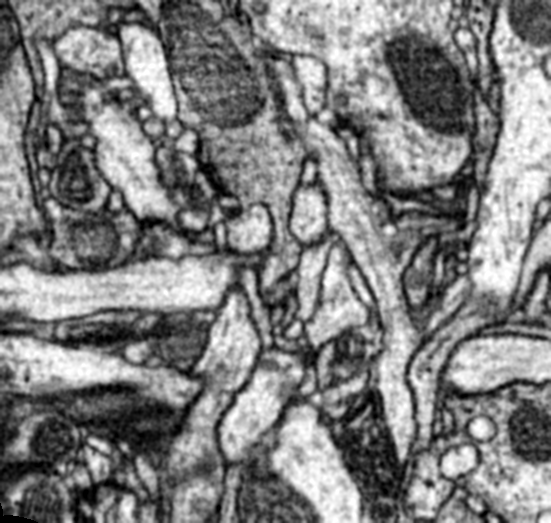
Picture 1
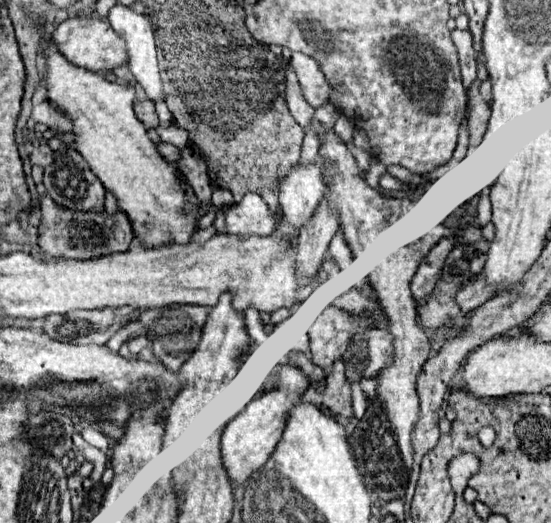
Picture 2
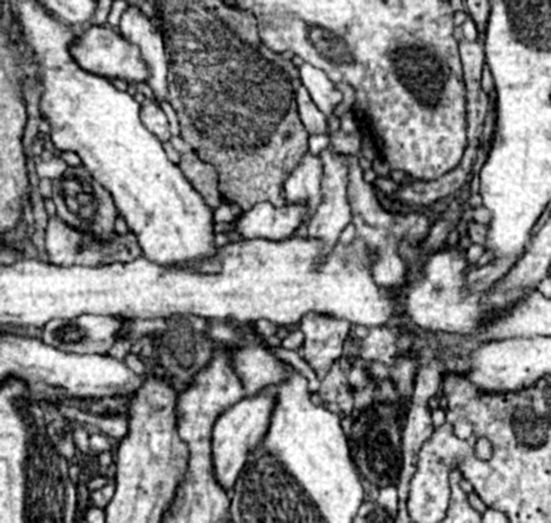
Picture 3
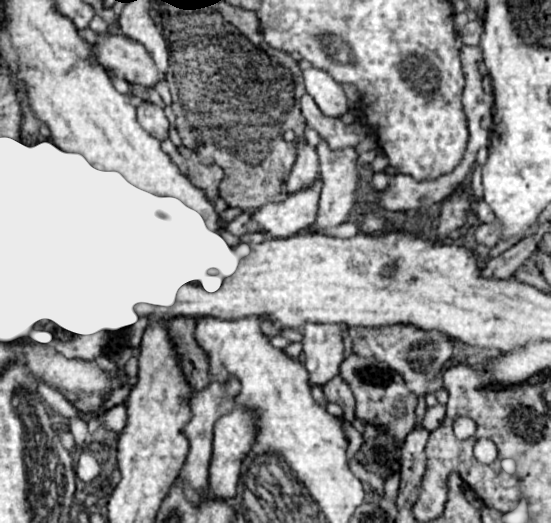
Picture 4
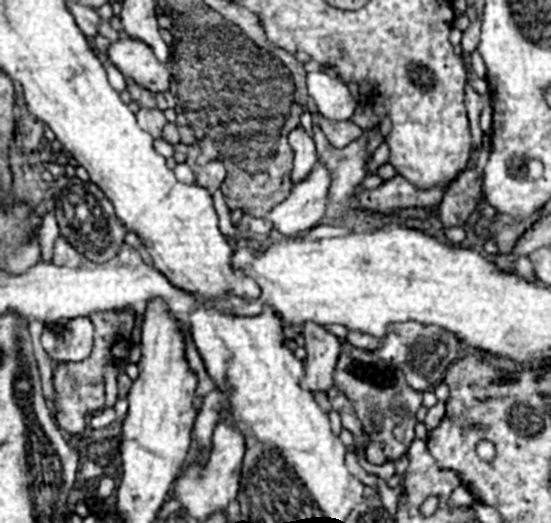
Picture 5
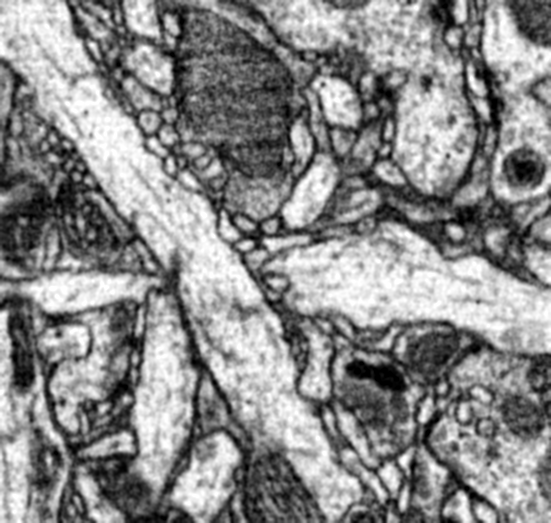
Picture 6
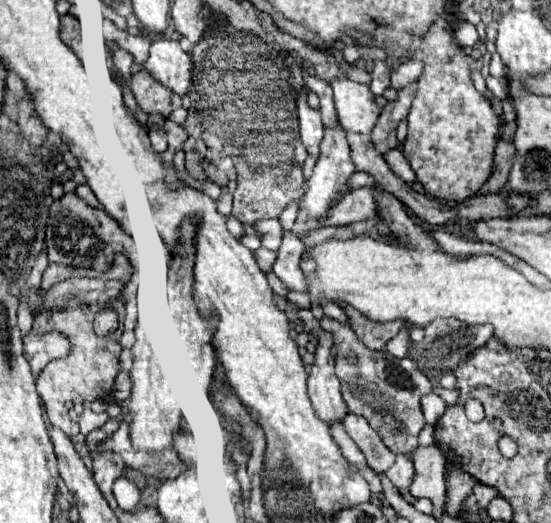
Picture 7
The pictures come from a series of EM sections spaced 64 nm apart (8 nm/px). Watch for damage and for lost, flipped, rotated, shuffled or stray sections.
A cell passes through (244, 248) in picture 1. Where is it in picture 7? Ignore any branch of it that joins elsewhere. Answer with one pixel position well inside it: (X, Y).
(331, 178)

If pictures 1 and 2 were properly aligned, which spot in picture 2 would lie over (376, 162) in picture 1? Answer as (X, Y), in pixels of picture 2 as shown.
(370, 156)

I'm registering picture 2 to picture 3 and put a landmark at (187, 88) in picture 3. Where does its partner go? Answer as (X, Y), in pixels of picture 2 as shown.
(177, 77)

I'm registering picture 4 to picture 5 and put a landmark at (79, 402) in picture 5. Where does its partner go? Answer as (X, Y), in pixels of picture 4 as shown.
(79, 402)

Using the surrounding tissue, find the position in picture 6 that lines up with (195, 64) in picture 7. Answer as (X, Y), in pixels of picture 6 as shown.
(186, 67)

